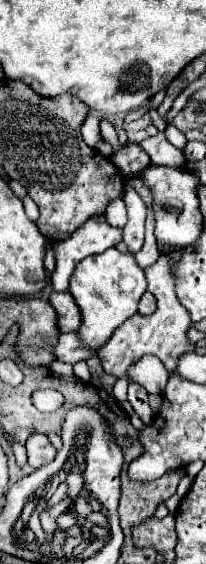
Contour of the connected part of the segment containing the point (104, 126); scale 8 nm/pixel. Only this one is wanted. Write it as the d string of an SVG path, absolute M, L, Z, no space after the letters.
M102 120L102 122L100 122L100 134L102 134L104 140L108 140L108 142L114 146L114 150L120 148L118 138L116 138L116 130L114 130L114 126L112 126L108 120Z

